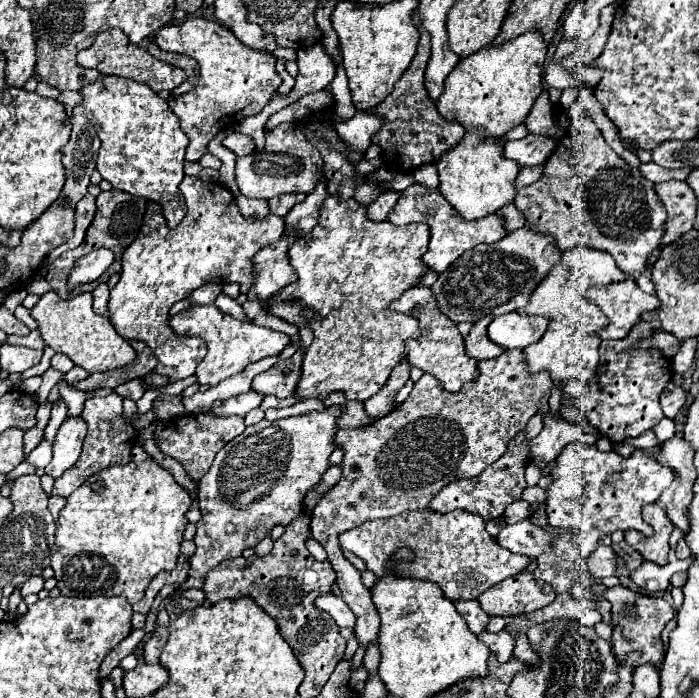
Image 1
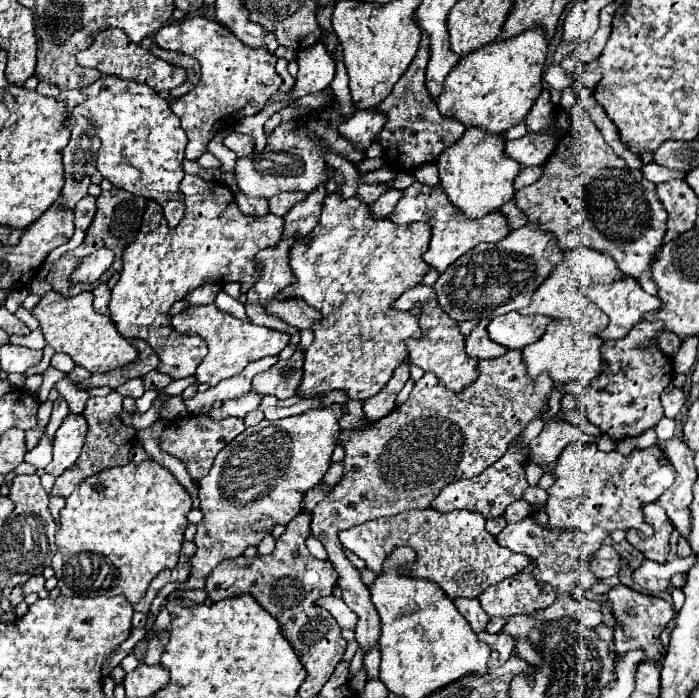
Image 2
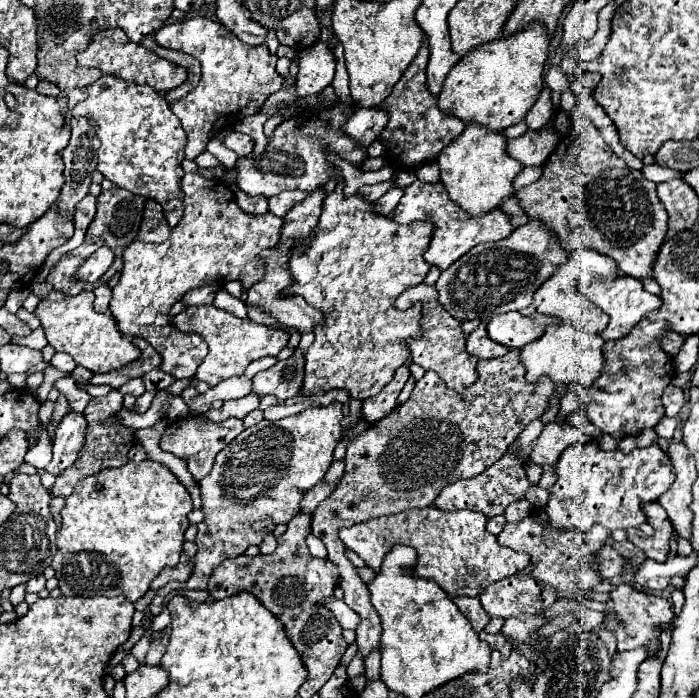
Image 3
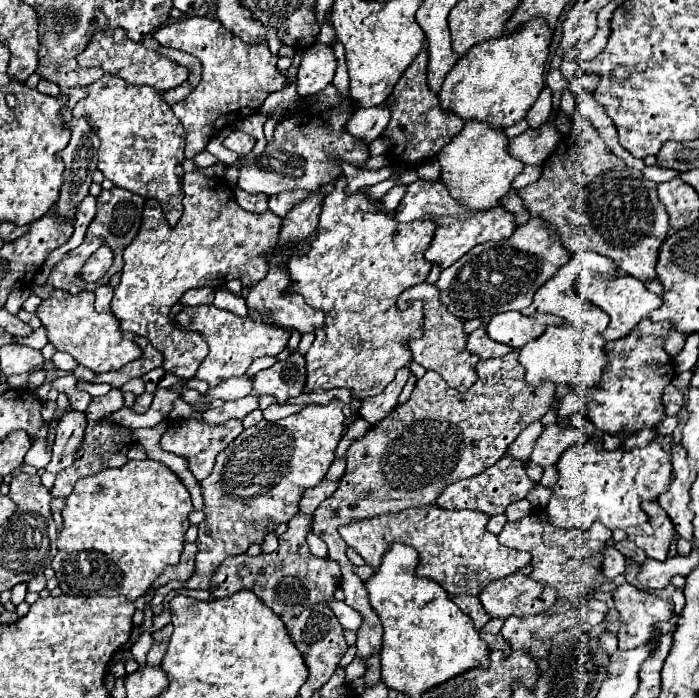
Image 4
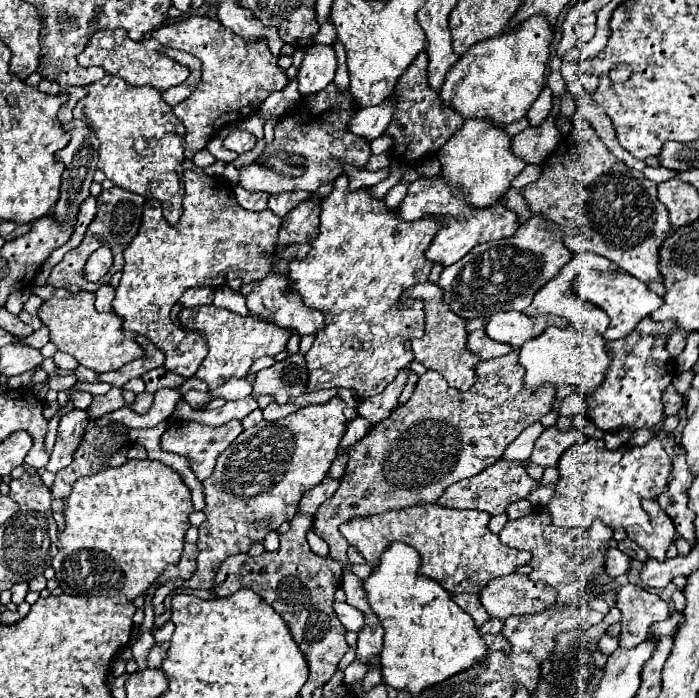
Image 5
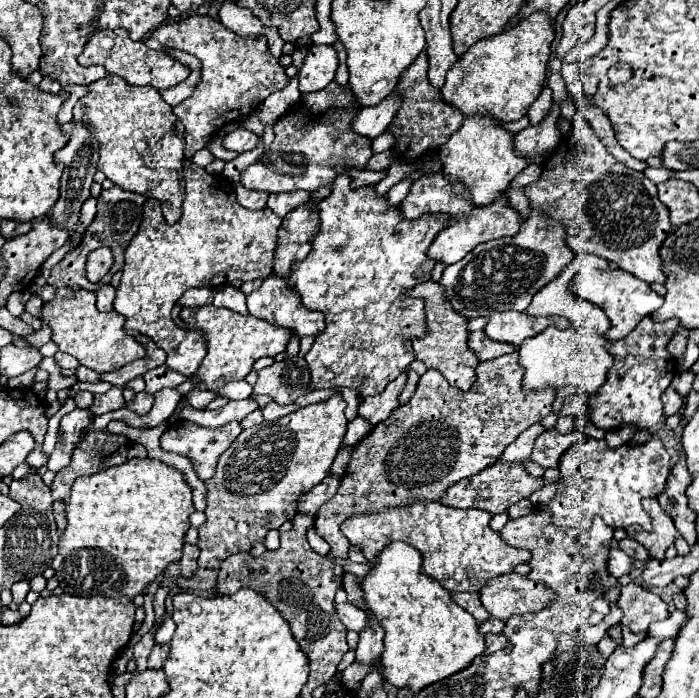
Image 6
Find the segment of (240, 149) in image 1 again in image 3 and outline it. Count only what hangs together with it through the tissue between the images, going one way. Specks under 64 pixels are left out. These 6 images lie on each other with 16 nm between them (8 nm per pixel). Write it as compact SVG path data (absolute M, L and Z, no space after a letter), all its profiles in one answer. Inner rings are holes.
M232 132L230 136L226 136L224 146L230 148L230 150L234 150L240 156L246 156L254 148L254 138L248 136L248 134L244 134L244 132Z

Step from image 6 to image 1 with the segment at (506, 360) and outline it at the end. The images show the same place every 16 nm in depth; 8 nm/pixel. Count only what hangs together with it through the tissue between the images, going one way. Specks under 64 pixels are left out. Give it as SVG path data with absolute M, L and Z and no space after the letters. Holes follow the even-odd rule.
M506 350L498 358L480 360L478 372L476 382L466 384L462 392L446 392L432 374L424 374L414 384L408 400L388 416L364 428L340 430L336 434L336 444L344 448L342 478L312 510L310 528L312 536L326 548L332 568L336 568L336 584L342 590L342 600L358 618L354 632L364 650L376 644L380 620L370 600L370 590L360 580L360 572L342 552L338 534L366 520L388 518L406 510L424 510L446 484L478 476L502 458L510 440L540 412L540 400L554 386L552 378L548 382L528 376L520 350Z

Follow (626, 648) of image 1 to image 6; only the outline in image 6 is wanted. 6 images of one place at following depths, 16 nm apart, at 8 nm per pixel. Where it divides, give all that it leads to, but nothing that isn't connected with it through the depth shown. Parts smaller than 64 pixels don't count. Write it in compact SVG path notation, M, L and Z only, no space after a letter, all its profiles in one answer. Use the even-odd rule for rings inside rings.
M638 584L622 586L618 606L624 612L620 620L622 636L624 636L622 646L636 646L640 640L646 638L648 626L652 622L664 620L668 616L666 602L658 594Z

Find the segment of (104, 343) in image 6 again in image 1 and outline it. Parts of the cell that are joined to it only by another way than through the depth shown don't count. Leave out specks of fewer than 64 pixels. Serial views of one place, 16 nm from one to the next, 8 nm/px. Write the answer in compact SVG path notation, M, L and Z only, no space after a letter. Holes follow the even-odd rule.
M48 292L40 298L40 302L30 312L40 326L44 342L72 358L76 366L82 366L88 372L108 372L114 368L122 368L136 358L136 350L130 346L126 338L116 334L108 316L100 316L92 310L92 294L84 292L74 298L60 298L56 292Z

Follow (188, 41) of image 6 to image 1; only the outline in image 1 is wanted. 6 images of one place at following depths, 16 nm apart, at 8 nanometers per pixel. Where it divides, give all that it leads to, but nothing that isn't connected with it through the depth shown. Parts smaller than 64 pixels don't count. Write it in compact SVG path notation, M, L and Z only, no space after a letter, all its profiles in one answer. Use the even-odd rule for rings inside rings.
M188 18L182 24L168 24L158 30L154 42L162 50L188 54L200 64L200 82L194 90L170 98L170 110L180 118L182 130L186 132L190 144L186 148L186 160L198 160L214 134L222 130L224 118L242 120L246 116L258 114L272 94L278 90L282 80L276 72L276 56L266 50L254 50L244 46L228 28L206 18Z

